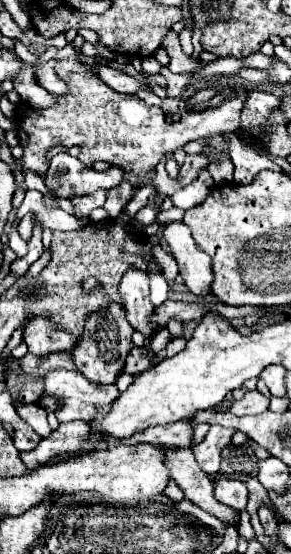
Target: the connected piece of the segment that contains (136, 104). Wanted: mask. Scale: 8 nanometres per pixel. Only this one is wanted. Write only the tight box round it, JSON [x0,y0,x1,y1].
[16,56,248,178]

